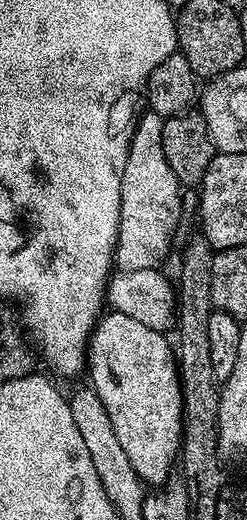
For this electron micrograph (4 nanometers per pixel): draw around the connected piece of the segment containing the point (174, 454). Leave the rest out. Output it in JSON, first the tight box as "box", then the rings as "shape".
{"box":[88,311,185,486],"shape":[[[106,311],[89,335],[88,376],[88,383],[97,391],[107,409],[111,427],[115,430],[119,443],[123,445],[127,459],[131,461],[131,466],[135,466],[135,474],[139,474],[141,481],[149,486],[166,483],[174,475],[175,465],[179,460],[185,414],[181,397],[181,375],[177,372],[177,357],[170,337],[159,330],[151,330],[151,326],[143,326],[143,322],[138,322],[127,314]]]}

